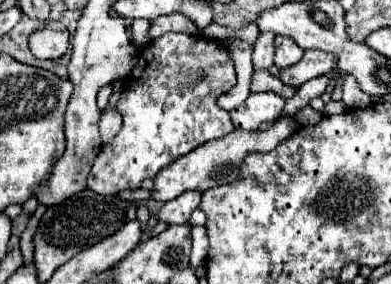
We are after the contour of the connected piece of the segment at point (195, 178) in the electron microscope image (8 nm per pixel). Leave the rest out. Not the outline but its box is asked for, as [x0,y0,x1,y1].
[151,117,299,203]

